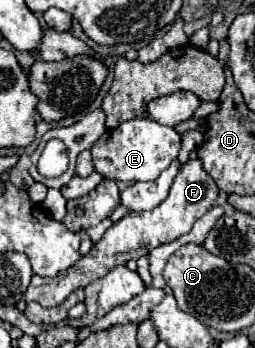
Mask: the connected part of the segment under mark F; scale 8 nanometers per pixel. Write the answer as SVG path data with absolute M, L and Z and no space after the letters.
M201 159L189 161L187 165L181 167L177 177L173 179L169 195L159 207L155 207L153 211L139 211L139 213L133 211L133 213L125 215L123 219L119 219L117 223L113 223L107 229L107 233L101 237L101 241L93 245L91 253L81 257L77 261L77 267L71 267L69 271L63 271L61 275L57 275L57 279L45 279L45 277L33 275L31 285L29 285L27 293L25 293L25 301L27 303L37 301L43 307L55 307L61 301L65 301L69 297L69 293L73 293L75 289L87 287L91 281L107 275L113 267L117 267L117 265L125 263L127 259L131 259L133 251L135 253L139 251L137 257L141 257L141 255L147 255L151 249L155 249L155 247L159 247L163 243L171 243L171 241L179 239L181 235L189 233L193 223L213 207L217 195L219 195L219 187L211 179L211 175L205 173Z

